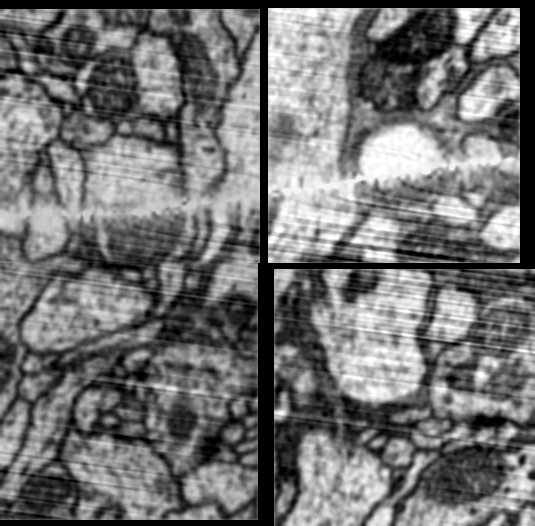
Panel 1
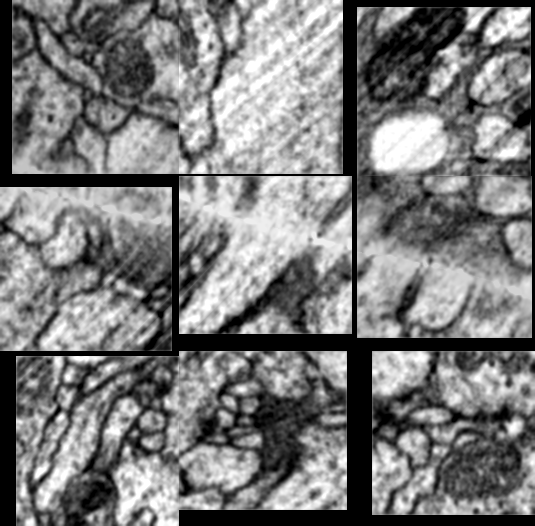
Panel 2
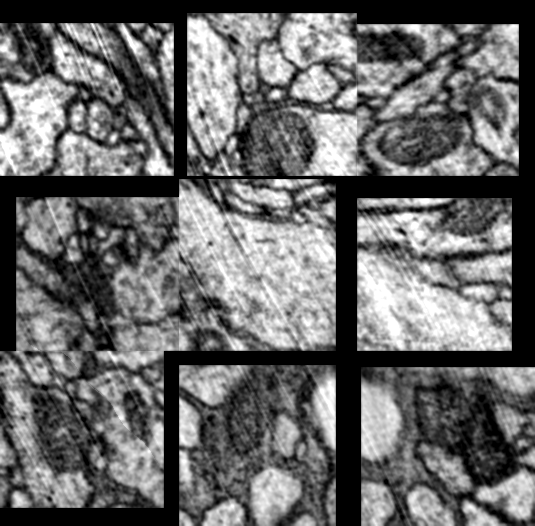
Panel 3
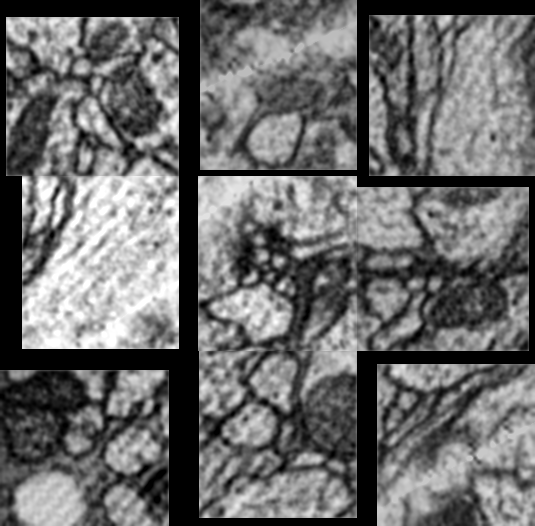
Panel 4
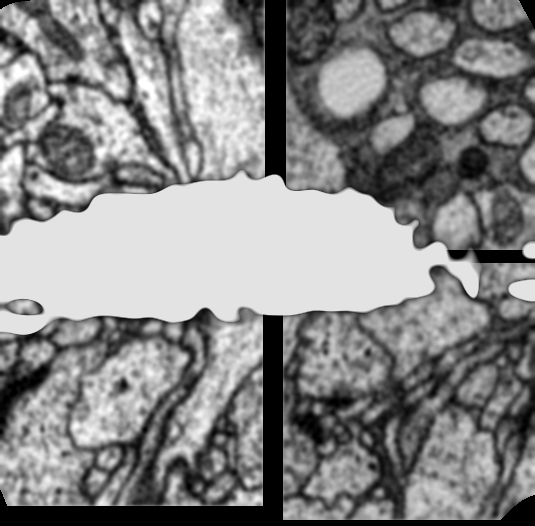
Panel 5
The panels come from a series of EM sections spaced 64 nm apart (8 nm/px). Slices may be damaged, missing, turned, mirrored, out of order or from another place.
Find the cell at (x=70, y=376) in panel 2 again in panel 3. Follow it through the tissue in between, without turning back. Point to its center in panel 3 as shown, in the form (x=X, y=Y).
(x=151, y=37)

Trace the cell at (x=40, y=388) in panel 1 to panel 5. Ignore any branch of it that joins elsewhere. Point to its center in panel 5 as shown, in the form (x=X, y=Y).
(x=97, y=480)

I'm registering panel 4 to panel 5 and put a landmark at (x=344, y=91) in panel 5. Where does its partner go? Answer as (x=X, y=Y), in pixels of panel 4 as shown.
(x=39, y=505)

